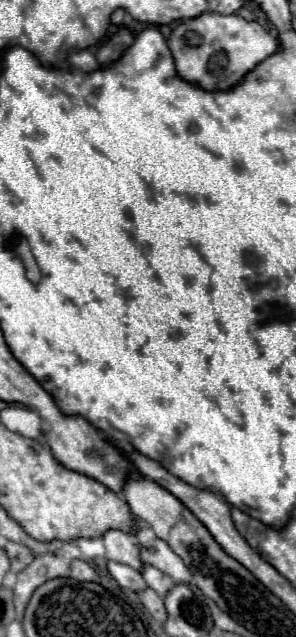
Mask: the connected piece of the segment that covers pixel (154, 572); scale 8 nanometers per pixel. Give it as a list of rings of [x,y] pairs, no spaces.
[[[150,564],[142,566],[142,568],[140,568],[140,572],[142,572],[142,576],[144,576],[146,584],[148,584],[150,588],[154,588],[160,596],[164,596],[164,594],[174,586],[174,580],[172,580],[170,576],[166,576],[164,572],[160,572],[158,568],[152,568]]]

